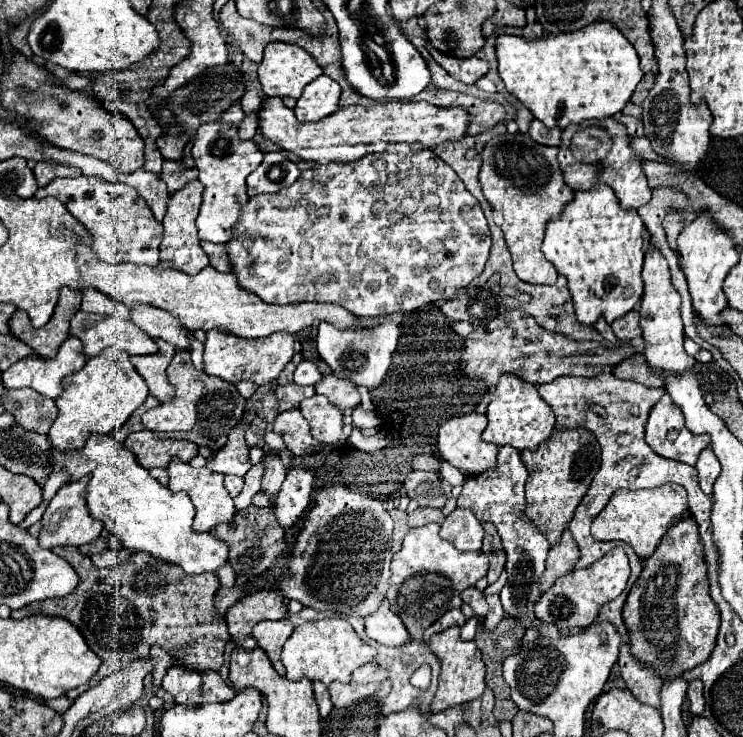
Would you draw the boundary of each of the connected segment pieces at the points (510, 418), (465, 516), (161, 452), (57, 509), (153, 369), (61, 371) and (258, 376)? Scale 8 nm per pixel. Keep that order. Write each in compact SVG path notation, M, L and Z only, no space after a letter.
M516 375L500 377L498 385L490 393L490 405L486 411L488 427L482 433L482 439L496 445L510 445L518 451L530 449L536 451L542 441L546 441L554 431L554 411L550 405L538 395L536 385L520 381Z
M454 509L440 527L440 537L450 541L458 551L480 551L482 523L468 509Z
M142 429L138 433L130 433L124 443L134 455L136 461L144 469L166 469L172 457L180 457L184 463L190 463L198 455L198 445L186 439L158 439L152 431Z
M82 477L78 481L72 481L68 485L62 485L56 493L56 497L50 501L48 509L44 511L42 517L42 531L40 531L40 545L46 549L52 549L56 545L86 545L90 541L94 541L100 531L102 525L100 521L96 521L90 513L88 513L88 505L86 505L86 485L88 485L88 477Z
M154 339L158 345L158 353L154 355L136 355L130 361L138 369L138 373L146 379L150 393L160 399L160 403L166 403L174 397L174 387L170 385L166 377L166 367L170 365L172 357L176 355L176 347L166 343L164 339Z
M68 337L54 359L22 359L10 369L2 371L2 383L6 389L34 389L50 399L62 393L62 379L76 373L86 363L82 355L82 343L76 337Z
M212 329L206 333L206 349L204 349L204 371L208 375L220 377L228 383L238 381L254 381L256 385L264 385L276 381L280 371L288 365L294 355L294 335L290 333L272 333L264 339L240 339L230 333L222 333L220 329Z

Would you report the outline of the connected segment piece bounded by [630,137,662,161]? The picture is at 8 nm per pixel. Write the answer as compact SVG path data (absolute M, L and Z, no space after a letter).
M630 137L630 147L634 149L634 153L640 159L650 159L650 161L662 161L660 157L656 157L656 153L650 147L650 141L646 137Z

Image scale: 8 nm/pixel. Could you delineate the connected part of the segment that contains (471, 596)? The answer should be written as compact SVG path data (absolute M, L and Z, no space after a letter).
M476 587L464 589L464 591L460 593L460 597L462 597L464 603L468 603L468 605L474 609L474 613L476 613L478 617L484 617L484 613L488 613L488 603L486 603L482 591L478 591Z

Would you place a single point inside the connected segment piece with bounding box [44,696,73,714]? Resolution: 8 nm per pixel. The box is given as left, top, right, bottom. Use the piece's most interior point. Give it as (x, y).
(61, 704)

